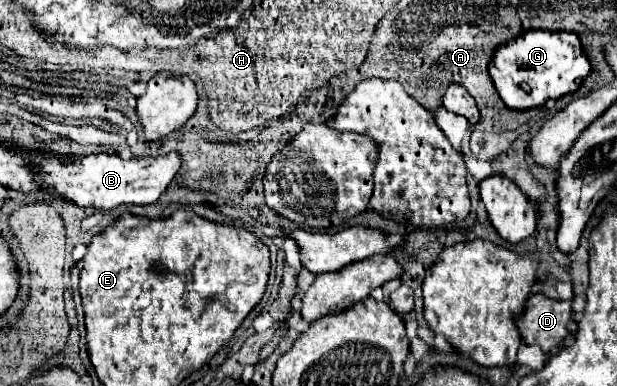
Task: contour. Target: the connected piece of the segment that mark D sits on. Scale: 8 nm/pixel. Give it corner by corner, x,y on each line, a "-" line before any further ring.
532,294
526,300
524,312
516,318
516,326
518,326
522,342
524,344
538,344
546,354
550,350
558,348
568,336
568,322
572,320
570,304
572,304
572,300
554,300
554,298
542,296
542,294

